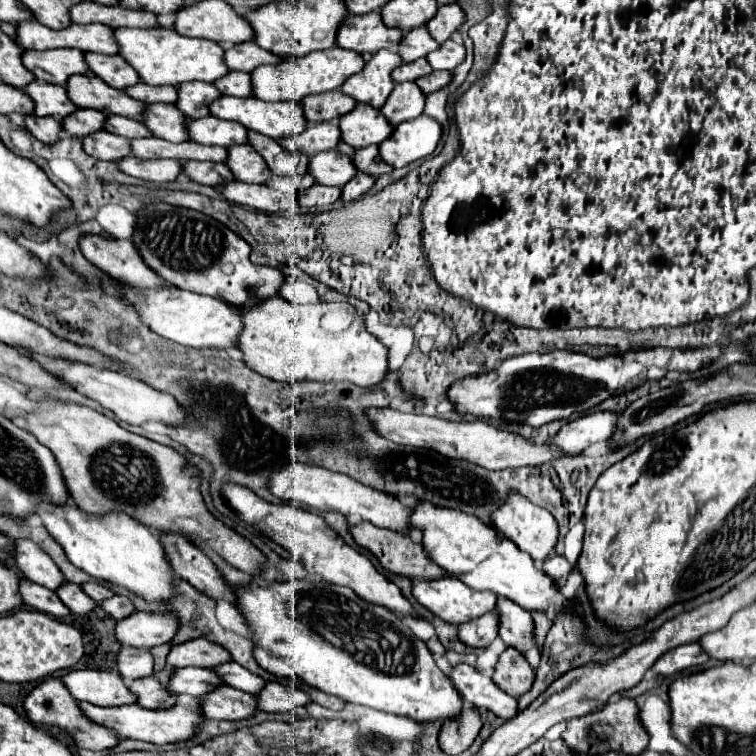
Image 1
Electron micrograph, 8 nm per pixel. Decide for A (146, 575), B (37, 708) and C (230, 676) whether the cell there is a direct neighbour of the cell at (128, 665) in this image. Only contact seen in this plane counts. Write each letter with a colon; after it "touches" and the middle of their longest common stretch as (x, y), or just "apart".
A: apart
B: apart
C: apart

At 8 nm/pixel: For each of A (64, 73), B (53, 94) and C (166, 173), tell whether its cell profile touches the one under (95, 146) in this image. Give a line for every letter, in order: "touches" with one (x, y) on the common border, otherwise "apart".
A: apart
B: apart
C: touches (124, 158)

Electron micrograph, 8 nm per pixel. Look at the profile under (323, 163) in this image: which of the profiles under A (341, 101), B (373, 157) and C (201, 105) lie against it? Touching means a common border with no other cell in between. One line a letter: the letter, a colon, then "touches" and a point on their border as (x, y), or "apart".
A: apart
B: touches (355, 165)
C: apart

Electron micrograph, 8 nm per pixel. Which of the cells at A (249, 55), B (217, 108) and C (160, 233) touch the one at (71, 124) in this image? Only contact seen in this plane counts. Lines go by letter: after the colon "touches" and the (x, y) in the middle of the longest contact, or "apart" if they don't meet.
A: apart
B: apart
C: apart

